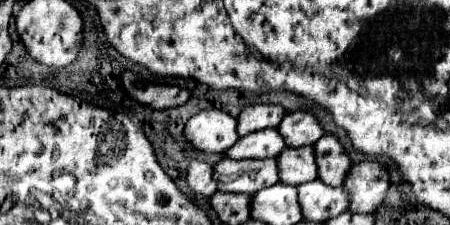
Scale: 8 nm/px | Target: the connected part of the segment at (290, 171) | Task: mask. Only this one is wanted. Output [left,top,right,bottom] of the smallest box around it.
[276,145,318,185]

